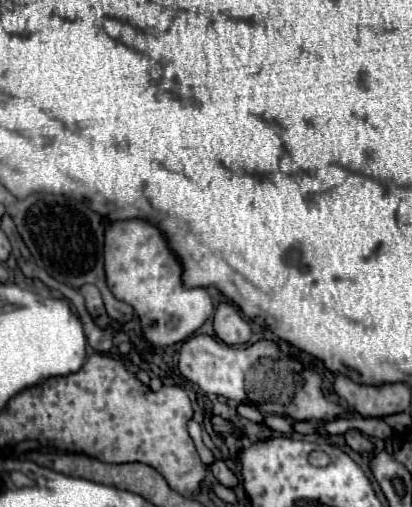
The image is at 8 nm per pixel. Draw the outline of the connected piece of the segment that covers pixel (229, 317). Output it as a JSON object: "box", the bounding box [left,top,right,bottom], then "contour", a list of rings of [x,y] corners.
{"box":[213,303,251,345],"contour":[[[221,303],[213,317],[217,337],[227,345],[243,345],[251,337],[251,325],[241,317],[239,309],[231,303]]]}

